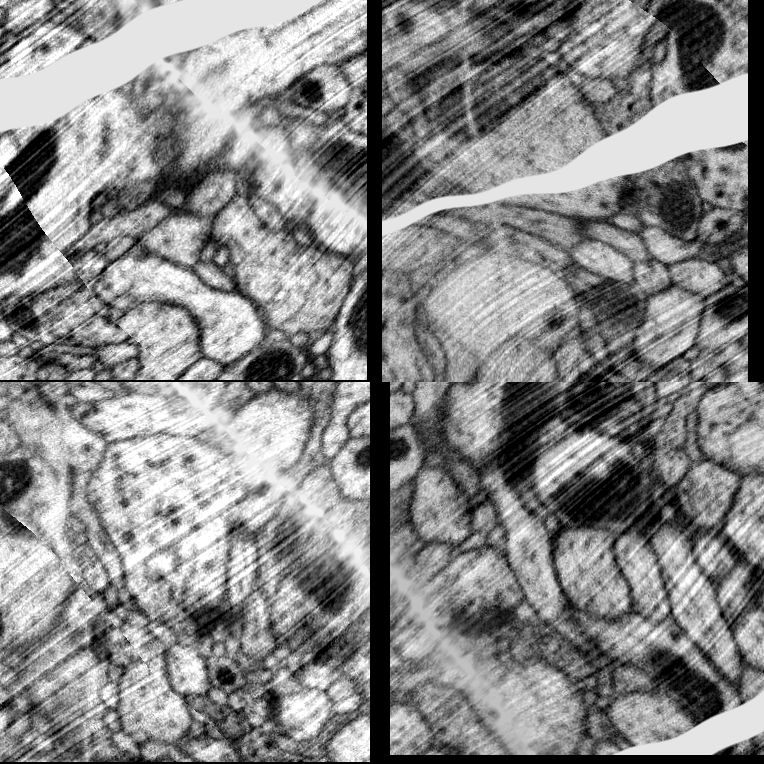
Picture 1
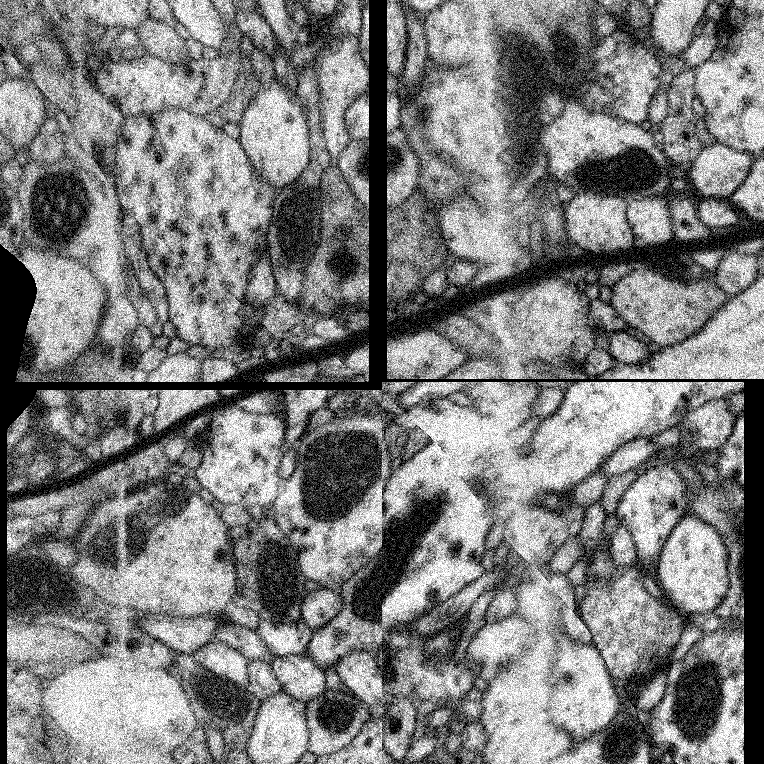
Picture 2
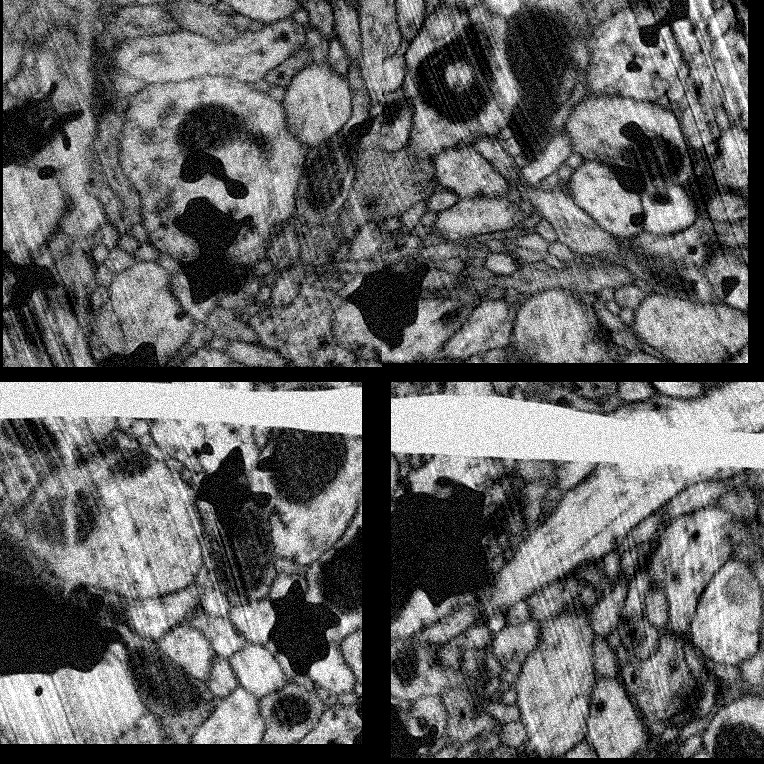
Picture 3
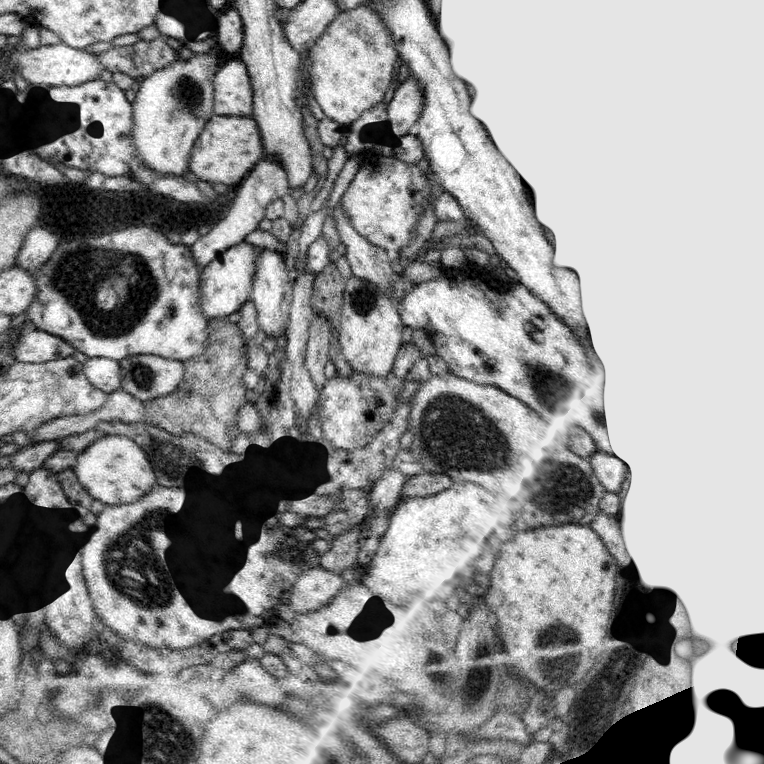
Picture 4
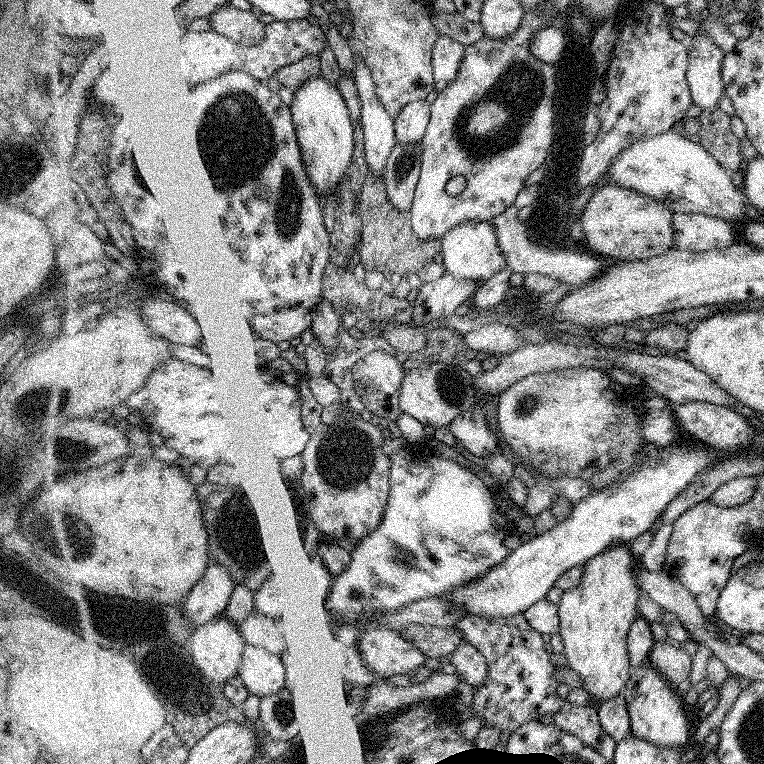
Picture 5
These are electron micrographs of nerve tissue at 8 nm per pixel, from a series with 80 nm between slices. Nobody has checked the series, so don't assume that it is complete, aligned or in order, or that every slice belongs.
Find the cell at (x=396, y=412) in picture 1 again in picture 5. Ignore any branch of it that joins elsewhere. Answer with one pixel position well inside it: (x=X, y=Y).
(x=413, y=126)

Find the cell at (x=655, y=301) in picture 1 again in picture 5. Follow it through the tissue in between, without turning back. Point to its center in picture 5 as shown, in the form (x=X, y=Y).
(x=226, y=751)

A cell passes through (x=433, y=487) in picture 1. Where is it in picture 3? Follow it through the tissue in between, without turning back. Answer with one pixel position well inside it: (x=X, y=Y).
(x=462, y=170)

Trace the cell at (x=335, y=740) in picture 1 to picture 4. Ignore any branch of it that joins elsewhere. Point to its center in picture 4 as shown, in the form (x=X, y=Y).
(x=370, y=327)

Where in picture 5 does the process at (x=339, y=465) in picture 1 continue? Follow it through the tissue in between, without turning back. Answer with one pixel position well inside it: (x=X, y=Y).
(x=403, y=171)

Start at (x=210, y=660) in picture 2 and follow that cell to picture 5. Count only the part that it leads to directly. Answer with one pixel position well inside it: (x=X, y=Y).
(x=218, y=652)

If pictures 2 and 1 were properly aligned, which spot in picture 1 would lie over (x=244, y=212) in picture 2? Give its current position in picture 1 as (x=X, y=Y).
(x=235, y=518)

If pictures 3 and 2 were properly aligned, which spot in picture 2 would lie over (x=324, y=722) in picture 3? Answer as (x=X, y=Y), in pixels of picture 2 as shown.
(x=358, y=732)

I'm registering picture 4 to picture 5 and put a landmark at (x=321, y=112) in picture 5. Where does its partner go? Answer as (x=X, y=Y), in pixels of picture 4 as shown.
(x=108, y=471)

